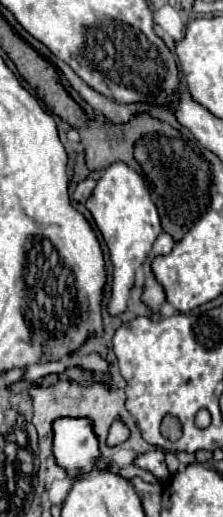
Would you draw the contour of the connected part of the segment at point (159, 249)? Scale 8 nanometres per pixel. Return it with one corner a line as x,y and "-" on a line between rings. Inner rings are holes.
161,233
159,237
157,237
157,241
153,243
153,249
151,249
151,253
149,253
149,261
155,257
155,255
165,255
165,253
169,253
171,249
173,249
173,237
169,235
169,233

